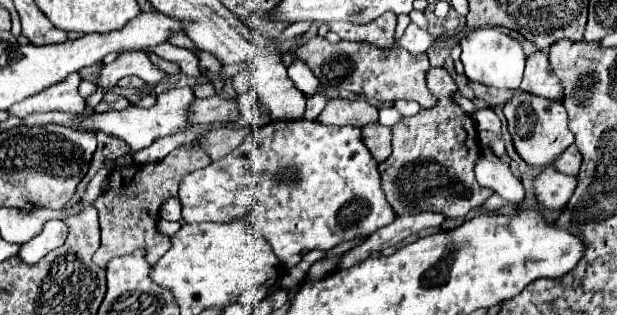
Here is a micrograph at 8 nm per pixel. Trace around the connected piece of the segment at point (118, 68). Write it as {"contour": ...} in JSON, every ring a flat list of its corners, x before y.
{"contour":[[122,52,112,64,108,64,108,66,102,68,98,92,86,100,88,108,94,108,102,100,104,92,108,88,116,86,116,82,120,78,132,76,132,74,140,76,148,84,158,84,158,82,162,82,168,76,164,70,156,68,156,64,152,64,150,58,144,52]]}

